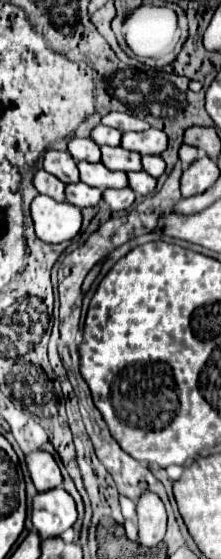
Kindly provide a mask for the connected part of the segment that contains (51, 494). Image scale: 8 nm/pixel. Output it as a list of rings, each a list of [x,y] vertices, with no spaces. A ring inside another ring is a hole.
[[[49,489],[33,497],[31,521],[41,539],[57,537],[77,521],[73,497],[63,489]]]

